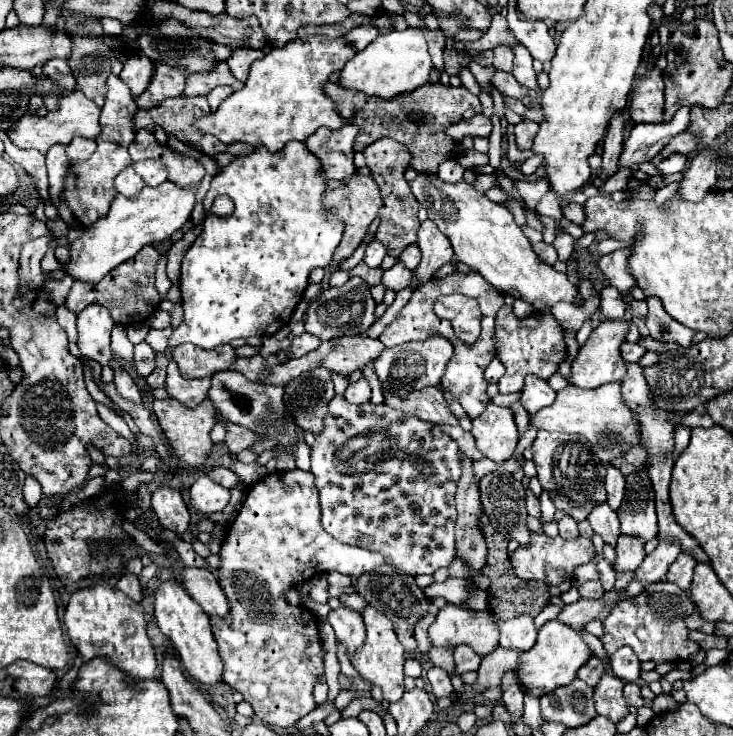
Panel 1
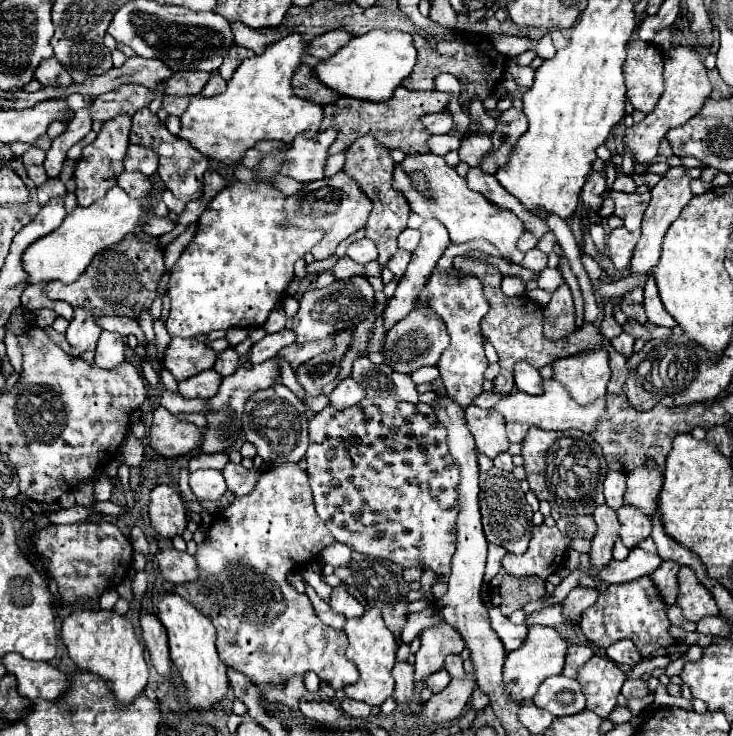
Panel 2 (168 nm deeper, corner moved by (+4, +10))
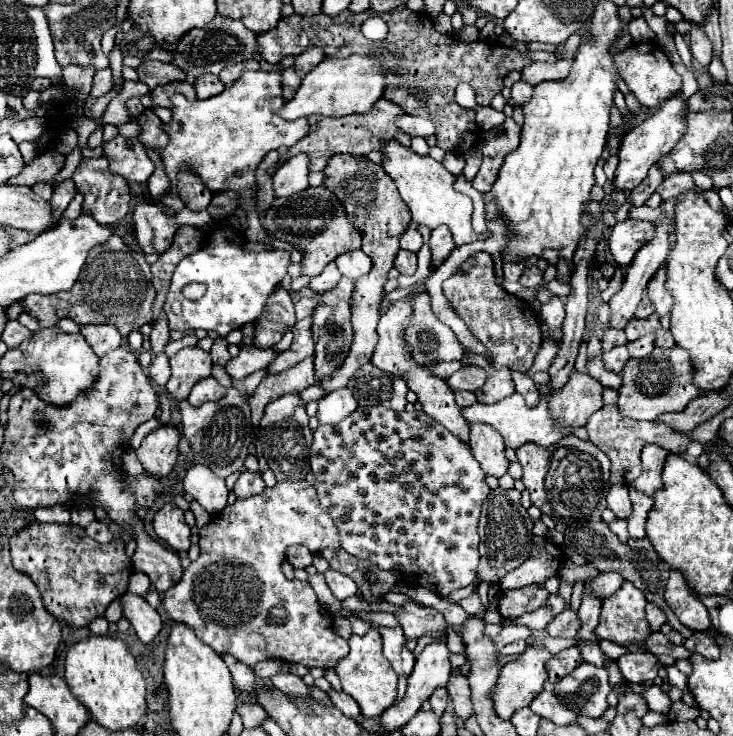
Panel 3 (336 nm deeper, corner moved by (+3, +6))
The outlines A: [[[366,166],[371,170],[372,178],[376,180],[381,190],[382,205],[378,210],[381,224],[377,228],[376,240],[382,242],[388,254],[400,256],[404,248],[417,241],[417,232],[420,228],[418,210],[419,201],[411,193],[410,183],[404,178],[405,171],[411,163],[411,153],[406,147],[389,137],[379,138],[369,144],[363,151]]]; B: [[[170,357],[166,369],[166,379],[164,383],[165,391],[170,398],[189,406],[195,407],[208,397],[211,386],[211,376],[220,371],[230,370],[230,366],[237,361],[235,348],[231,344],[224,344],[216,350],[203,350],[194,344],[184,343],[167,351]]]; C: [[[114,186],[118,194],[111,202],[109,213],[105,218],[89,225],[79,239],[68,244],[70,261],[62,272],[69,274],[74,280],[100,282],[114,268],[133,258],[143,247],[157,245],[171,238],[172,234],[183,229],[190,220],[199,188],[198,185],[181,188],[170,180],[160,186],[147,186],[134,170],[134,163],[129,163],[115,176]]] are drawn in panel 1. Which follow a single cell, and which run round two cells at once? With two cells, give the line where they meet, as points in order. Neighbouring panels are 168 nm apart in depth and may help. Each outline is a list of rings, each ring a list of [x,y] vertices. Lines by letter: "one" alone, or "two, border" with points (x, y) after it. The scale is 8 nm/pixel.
A: one
B: two, border (170, 359), (174, 361), (184, 377), (210, 378)
C: two, border (145, 184), (132, 197), (118, 194)

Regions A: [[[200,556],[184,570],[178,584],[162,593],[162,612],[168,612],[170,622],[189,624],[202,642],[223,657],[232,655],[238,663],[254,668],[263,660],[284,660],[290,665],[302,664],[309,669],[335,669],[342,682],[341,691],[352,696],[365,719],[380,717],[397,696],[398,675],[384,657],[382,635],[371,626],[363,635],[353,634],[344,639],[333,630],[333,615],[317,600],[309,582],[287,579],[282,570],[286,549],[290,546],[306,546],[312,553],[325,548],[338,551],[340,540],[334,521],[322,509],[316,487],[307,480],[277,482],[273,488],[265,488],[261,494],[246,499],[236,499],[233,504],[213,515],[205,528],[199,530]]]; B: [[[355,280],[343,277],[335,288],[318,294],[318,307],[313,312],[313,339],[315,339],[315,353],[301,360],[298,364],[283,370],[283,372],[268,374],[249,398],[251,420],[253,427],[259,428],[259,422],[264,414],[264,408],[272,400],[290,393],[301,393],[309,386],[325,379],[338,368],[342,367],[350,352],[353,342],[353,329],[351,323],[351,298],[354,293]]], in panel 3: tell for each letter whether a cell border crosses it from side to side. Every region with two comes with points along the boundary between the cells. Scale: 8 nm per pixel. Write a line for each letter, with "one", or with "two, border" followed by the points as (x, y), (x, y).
A: two, border (347, 639), (348, 652), (336, 665), (335, 669)
B: two, border (314, 354), (314, 368), (315, 382)

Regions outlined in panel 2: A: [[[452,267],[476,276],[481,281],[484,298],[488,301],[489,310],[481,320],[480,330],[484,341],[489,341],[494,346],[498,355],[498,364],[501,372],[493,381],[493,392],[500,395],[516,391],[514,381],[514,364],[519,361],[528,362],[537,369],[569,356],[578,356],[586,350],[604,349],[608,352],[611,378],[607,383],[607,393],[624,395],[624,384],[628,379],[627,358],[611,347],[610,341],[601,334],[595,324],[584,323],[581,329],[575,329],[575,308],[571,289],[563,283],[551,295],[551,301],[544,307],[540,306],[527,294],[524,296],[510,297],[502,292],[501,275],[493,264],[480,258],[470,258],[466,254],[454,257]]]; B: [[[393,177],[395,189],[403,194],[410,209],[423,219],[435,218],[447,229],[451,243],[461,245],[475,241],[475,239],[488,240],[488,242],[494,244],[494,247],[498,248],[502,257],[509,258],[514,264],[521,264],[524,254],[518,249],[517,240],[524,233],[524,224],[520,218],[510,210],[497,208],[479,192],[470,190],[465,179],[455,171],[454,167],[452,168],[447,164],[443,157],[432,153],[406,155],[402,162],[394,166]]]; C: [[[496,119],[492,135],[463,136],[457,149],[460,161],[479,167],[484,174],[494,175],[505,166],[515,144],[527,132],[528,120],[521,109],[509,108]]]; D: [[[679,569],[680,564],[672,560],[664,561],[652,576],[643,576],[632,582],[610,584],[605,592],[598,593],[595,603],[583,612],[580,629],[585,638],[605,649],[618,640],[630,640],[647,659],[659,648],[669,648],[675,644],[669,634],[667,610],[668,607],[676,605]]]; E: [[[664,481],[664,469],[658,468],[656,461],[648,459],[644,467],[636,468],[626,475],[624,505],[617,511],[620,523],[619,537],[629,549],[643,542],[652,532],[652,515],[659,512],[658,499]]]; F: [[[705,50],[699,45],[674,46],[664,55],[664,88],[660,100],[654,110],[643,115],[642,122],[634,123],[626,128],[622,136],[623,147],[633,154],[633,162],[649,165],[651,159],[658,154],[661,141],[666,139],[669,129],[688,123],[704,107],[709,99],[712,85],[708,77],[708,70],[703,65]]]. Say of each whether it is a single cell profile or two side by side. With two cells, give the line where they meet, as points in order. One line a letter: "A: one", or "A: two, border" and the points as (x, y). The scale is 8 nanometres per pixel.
A: two, border (544, 307), (542, 309), (542, 331), (546, 337), (555, 340), (563, 338), (576, 330)
B: one
C: two, border (492, 135), (491, 146), (478, 163), (478, 166)
D: two, border (651, 576), (660, 597), (668, 606)
E: two, border (624, 505), (632, 504), (645, 514), (651, 516)
F: one

